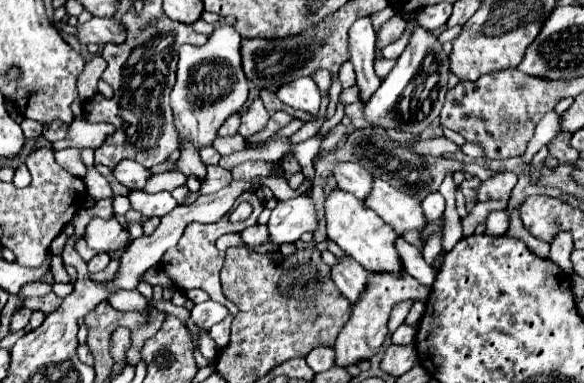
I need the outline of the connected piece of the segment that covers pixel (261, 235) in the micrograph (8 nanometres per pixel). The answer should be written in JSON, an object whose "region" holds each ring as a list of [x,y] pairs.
{"region":[[[252,226],[248,230],[244,230],[242,240],[250,246],[258,246],[258,244],[266,244],[266,226]]]}

